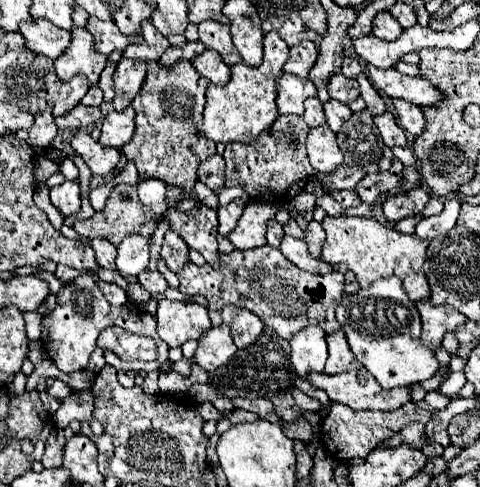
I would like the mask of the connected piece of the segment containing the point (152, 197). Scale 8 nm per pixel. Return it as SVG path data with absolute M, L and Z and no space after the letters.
M147 179L137 185L139 189L139 199L145 207L155 211L157 215L163 215L167 211L167 201L165 201L165 185L157 179Z

